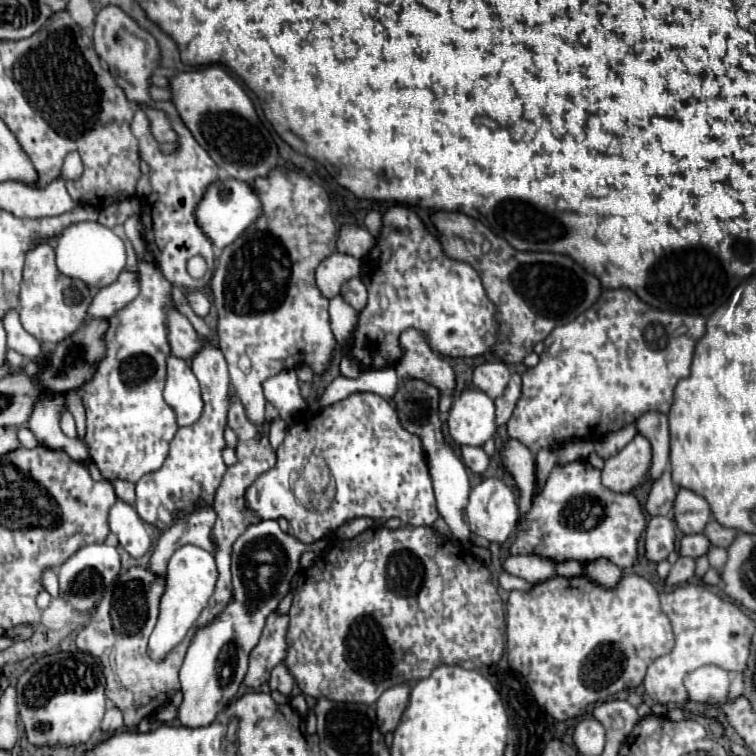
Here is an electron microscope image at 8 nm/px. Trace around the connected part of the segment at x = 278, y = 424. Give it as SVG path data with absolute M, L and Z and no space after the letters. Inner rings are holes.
M280 416L272 418L272 422L270 422L270 432L268 432L268 440L270 440L272 450L276 450L276 448L280 446L280 442L284 440L284 434L286 434L286 422L284 422Z

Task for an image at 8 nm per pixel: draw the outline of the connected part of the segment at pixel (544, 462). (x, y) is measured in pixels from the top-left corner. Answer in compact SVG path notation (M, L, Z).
M540 450L536 454L536 494L542 490L542 486L548 480L550 470L556 466L556 452L554 450Z

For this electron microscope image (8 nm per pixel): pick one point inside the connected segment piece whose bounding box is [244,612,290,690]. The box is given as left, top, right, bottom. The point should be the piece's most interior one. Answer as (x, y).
(271, 650)

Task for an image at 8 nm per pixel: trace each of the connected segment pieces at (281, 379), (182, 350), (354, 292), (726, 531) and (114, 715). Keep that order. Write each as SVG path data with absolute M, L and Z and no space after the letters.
M282 370L280 374L264 380L262 390L264 390L266 400L274 404L274 408L280 412L280 416L286 422L292 422L292 416L308 408L306 400L300 394L298 378L294 370Z
M170 310L170 346L172 354L182 360L192 360L204 346L198 332L192 328L186 316L182 316L178 310Z
M350 278L348 282L342 284L342 292L340 296L356 310L362 310L362 306L366 306L366 298L368 298L368 292L366 292L366 286L362 284L360 278Z
M710 520L708 526L706 526L706 530L704 530L704 534L710 538L710 542L712 542L714 546L728 548L728 546L732 544L732 540L736 538L738 530L734 530L734 528L724 528L724 526L720 526L716 520Z
M108 708L106 714L104 714L104 720L102 720L102 730L114 734L114 732L118 732L122 728L124 728L124 724L122 724L122 712L118 708Z

